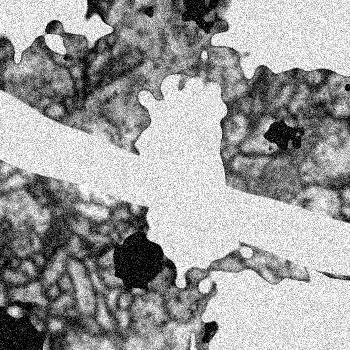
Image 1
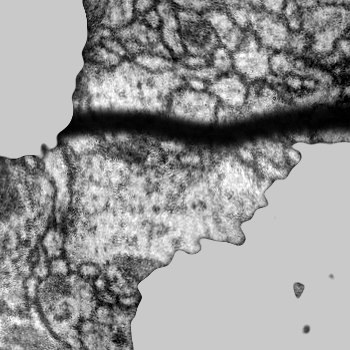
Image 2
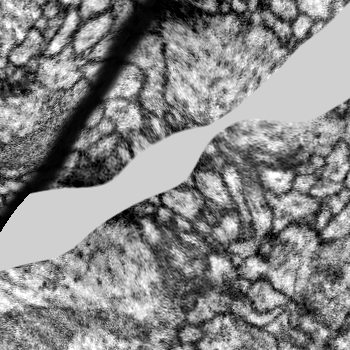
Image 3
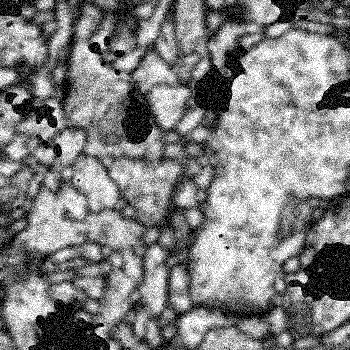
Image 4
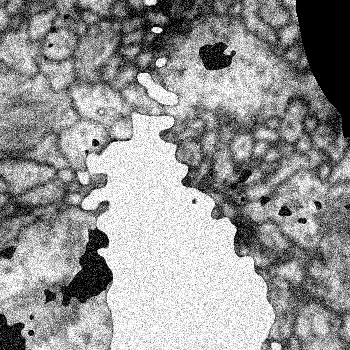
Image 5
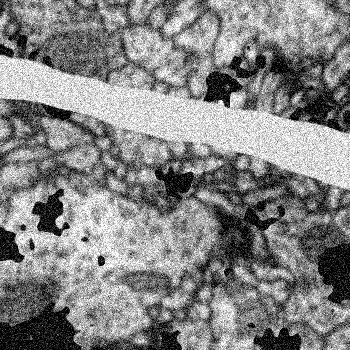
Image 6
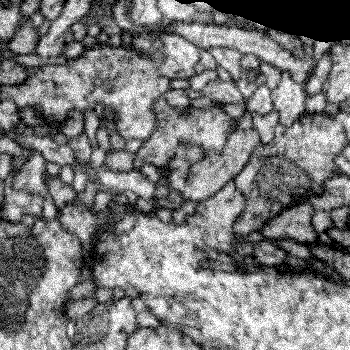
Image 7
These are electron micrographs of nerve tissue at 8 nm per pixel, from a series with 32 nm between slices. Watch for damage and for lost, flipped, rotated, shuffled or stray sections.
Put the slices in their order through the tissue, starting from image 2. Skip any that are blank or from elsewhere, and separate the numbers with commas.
2, 4, 7, 1, 6, 5, 3

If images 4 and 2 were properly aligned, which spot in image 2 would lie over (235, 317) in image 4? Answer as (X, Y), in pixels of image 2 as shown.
(62, 218)

